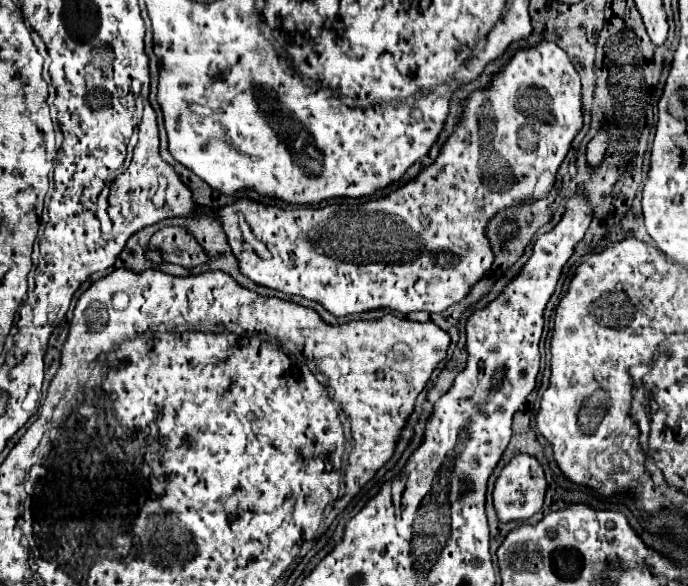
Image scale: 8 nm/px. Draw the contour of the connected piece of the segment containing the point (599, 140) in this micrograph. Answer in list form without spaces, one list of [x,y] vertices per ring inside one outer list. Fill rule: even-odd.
[[[604,128],[594,136],[594,140],[588,144],[588,162],[592,166],[598,166],[602,162],[602,156],[608,148],[608,142],[610,142],[610,136],[604,132]]]

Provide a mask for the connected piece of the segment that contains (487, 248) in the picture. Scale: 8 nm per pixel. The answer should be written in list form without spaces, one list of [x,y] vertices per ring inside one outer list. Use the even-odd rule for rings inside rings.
[[[540,42],[538,46],[530,48],[530,50],[518,50],[514,54],[514,58],[508,62],[508,66],[504,68],[502,74],[498,74],[492,80],[490,90],[486,92],[474,92],[470,96],[470,100],[464,104],[464,118],[462,124],[458,126],[458,130],[446,140],[446,144],[442,146],[440,156],[436,158],[434,164],[430,164],[428,168],[424,168],[414,180],[410,180],[408,184],[404,184],[402,188],[398,188],[396,192],[378,198],[378,200],[368,200],[368,202],[358,202],[352,206],[342,206],[342,204],[332,204],[332,206],[324,206],[324,208],[278,208],[278,206],[262,206],[254,200],[238,200],[236,204],[225,206],[224,208],[213,211],[217,213],[217,218],[220,220],[223,230],[226,234],[230,246],[234,248],[232,252],[236,254],[236,258],[240,260],[242,272],[256,284],[286,292],[286,294],[300,294],[304,298],[312,298],[316,302],[320,302],[328,312],[332,312],[334,316],[350,316],[350,314],[358,314],[364,310],[372,310],[372,308],[392,308],[400,314],[410,314],[410,312],[430,312],[430,314],[438,314],[448,310],[450,306],[458,304],[460,300],[464,300],[472,286],[478,284],[492,268],[494,264],[494,250],[492,244],[486,236],[486,228],[490,224],[490,220],[506,208],[530,202],[530,200],[540,200],[546,198],[550,194],[550,190],[554,188],[556,182],[556,172],[560,168],[560,164],[564,162],[572,140],[576,138],[576,134],[582,130],[582,84],[580,84],[580,74],[576,72],[574,64],[570,62],[568,54],[558,48],[554,42]],[[238,212],[244,214],[246,222],[252,226],[252,232],[266,242],[266,246],[272,252],[270,260],[262,260],[256,250],[242,238],[242,230],[238,224]]]

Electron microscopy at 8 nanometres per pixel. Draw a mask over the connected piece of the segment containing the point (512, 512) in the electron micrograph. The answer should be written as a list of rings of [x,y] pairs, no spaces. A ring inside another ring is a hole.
[[[516,454],[512,460],[502,468],[496,486],[494,486],[494,508],[500,518],[500,522],[510,522],[510,520],[528,520],[532,518],[544,504],[544,494],[546,494],[546,476],[540,466],[540,462],[530,456],[530,454]]]

